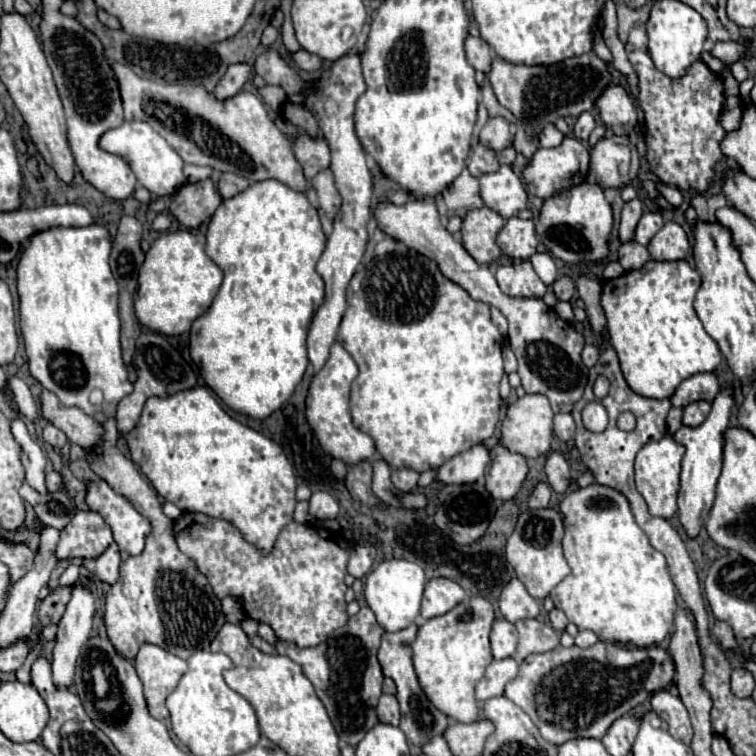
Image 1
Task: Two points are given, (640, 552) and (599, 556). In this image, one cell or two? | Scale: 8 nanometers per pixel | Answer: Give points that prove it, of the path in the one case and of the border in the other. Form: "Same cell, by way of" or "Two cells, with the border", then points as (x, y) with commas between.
Same cell, by way of (620, 549)

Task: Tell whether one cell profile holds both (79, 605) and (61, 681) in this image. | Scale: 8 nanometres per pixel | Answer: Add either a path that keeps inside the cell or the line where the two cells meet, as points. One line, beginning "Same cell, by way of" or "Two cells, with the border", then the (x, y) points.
Same cell, by way of (83, 619), (60, 665)

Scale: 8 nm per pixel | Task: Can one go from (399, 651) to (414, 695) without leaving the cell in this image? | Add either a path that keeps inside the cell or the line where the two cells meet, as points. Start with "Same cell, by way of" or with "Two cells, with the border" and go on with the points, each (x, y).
Same cell, by way of (414, 692)

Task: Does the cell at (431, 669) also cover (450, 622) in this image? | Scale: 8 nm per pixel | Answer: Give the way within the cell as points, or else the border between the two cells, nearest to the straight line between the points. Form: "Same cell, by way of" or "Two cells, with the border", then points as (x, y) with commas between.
Same cell, by way of (432, 669), (437, 643), (447, 634)

